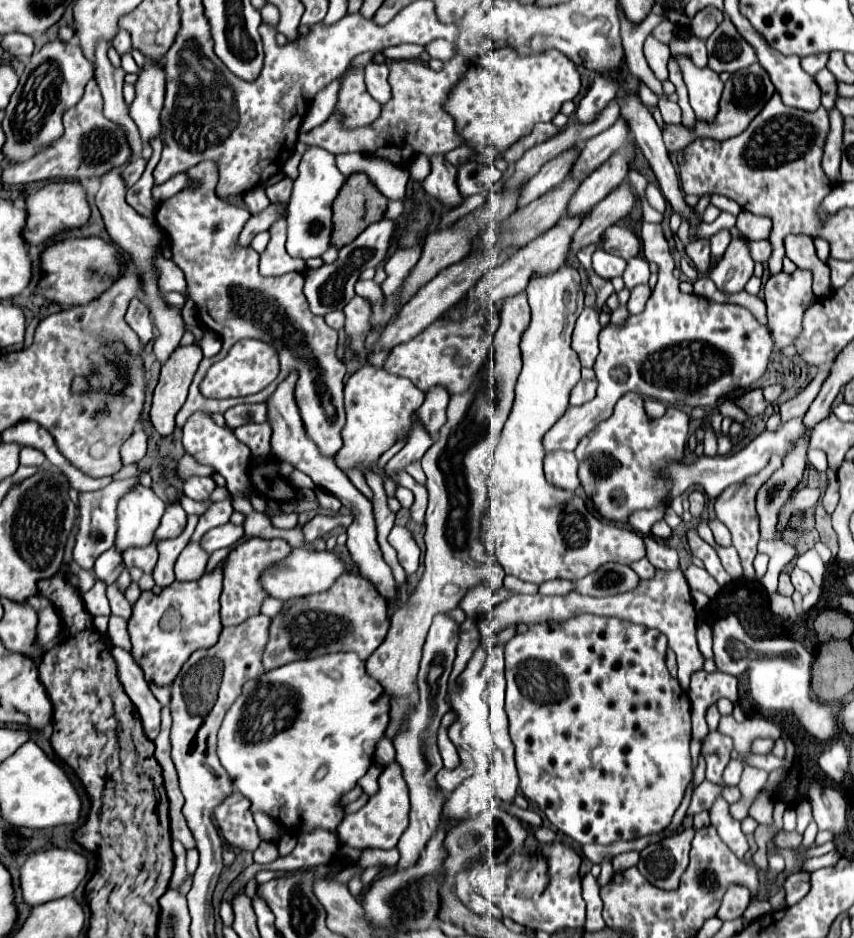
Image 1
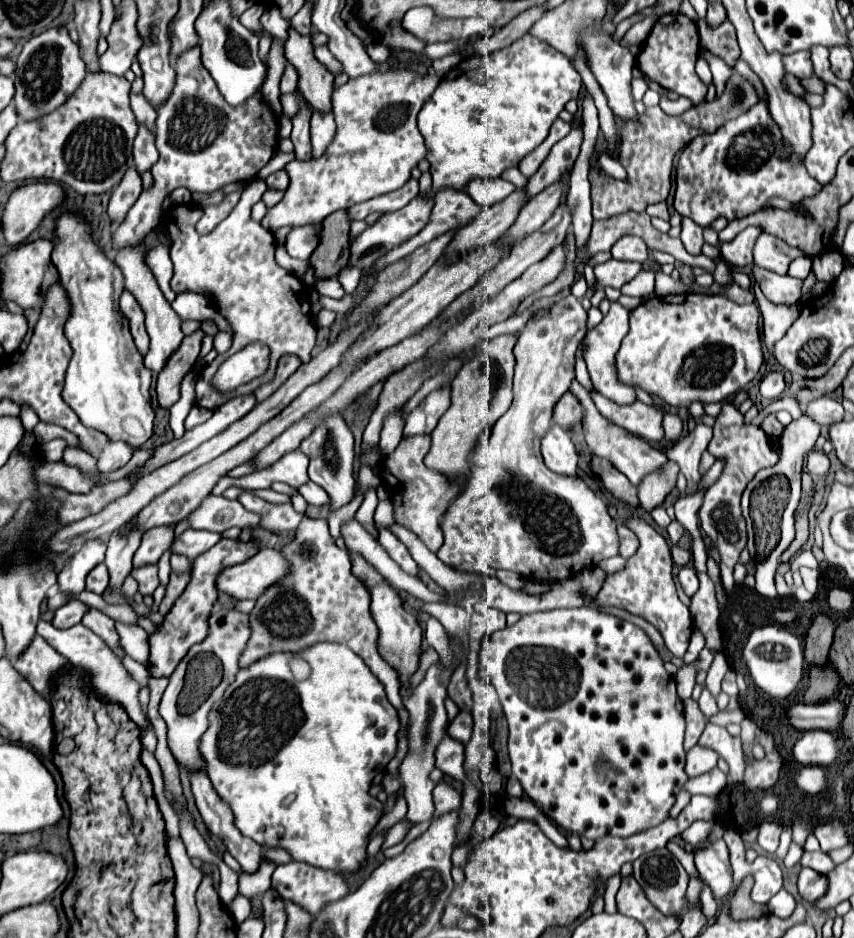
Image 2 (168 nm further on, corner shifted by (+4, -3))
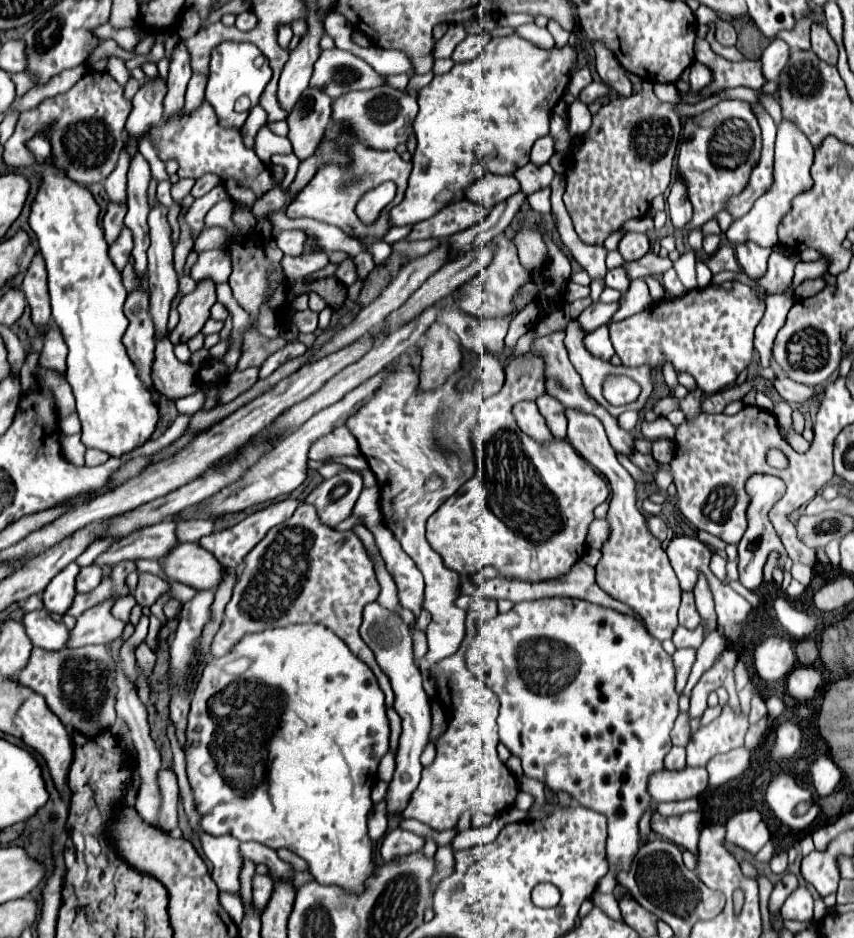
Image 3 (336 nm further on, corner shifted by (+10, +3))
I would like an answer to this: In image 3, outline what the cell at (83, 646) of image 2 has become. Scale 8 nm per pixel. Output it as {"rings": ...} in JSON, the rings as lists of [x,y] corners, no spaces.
{"rings":[[[47,610],[27,612],[23,618],[23,626],[25,626],[33,646],[39,646],[45,650],[67,648],[67,642],[71,638],[71,630],[63,622],[51,620]]]}

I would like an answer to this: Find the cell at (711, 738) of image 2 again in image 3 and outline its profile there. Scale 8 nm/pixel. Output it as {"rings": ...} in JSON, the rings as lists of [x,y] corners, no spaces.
{"rings":[[[723,708],[721,716],[701,726],[687,744],[687,766],[705,766],[709,758],[744,745],[749,728],[747,716],[735,716],[731,708]]]}

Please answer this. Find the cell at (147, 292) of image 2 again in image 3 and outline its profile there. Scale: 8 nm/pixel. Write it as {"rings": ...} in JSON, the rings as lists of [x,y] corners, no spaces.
{"rings":[[[155,338],[151,378],[153,386],[171,400],[195,394],[199,390],[197,368],[193,368],[191,364],[183,364],[175,358],[169,338]]]}

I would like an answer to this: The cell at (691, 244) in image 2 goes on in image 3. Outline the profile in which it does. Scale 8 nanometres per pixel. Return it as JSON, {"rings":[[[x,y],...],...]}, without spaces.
{"rings":[[[675,180],[675,184],[671,186],[667,204],[669,204],[669,218],[671,218],[673,226],[677,230],[683,230],[689,224],[689,218],[693,218],[693,206],[687,200],[685,186],[679,180]]]}

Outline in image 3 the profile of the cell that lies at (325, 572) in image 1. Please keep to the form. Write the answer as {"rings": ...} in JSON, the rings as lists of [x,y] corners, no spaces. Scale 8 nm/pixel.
{"rings":[[[183,542],[175,546],[165,558],[165,574],[171,580],[183,582],[197,590],[217,590],[221,578],[225,578],[225,566],[205,552],[195,542]]]}

